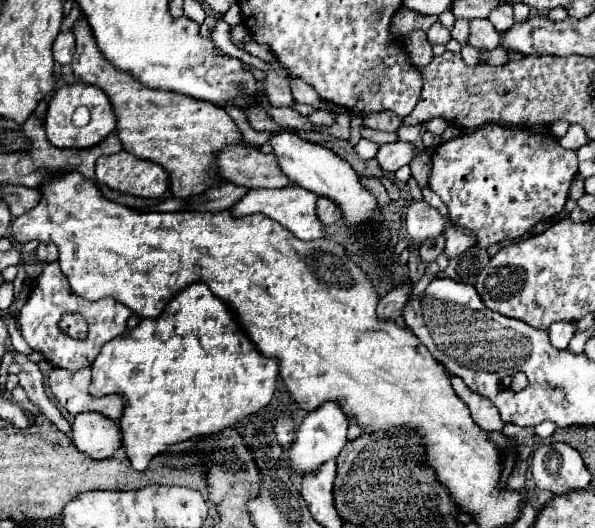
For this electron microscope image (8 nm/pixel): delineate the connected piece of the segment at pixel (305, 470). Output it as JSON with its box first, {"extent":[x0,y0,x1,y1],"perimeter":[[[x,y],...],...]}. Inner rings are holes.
{"extent":[287,403,349,477],"perimeter":[[[323,403],[319,409],[311,411],[299,425],[297,437],[287,451],[287,461],[291,471],[303,477],[303,475],[315,473],[329,459],[337,459],[341,449],[347,445],[347,427],[349,427],[349,421],[337,403]]]}

